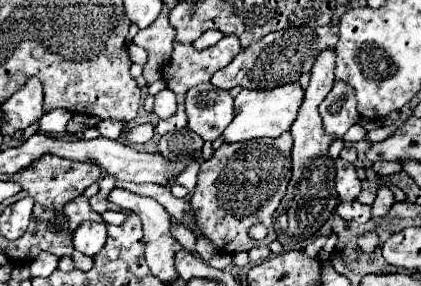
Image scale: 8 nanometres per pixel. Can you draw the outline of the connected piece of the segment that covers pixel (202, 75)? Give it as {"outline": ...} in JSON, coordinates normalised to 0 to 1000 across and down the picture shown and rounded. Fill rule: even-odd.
{"outline":[[[534,122],[515,157],[496,164],[496,171],[482,171],[482,178],[463,178],[454,157],[430,157],[430,150],[416,150],[411,157],[411,192],[397,220],[397,234],[387,241],[387,276],[397,283],[397,304],[420,332],[420,388],[416,402],[406,402],[401,416],[387,416],[378,423],[373,437],[373,465],[387,472],[397,458],[416,458],[416,451],[435,451],[444,437],[444,402],[439,402],[439,374],[435,374],[435,346],[444,332],[444,318],[473,290],[487,290],[501,276],[501,262],[530,234],[544,227],[544,213],[568,185],[572,157],[568,157],[568,136],[563,122]]]}

